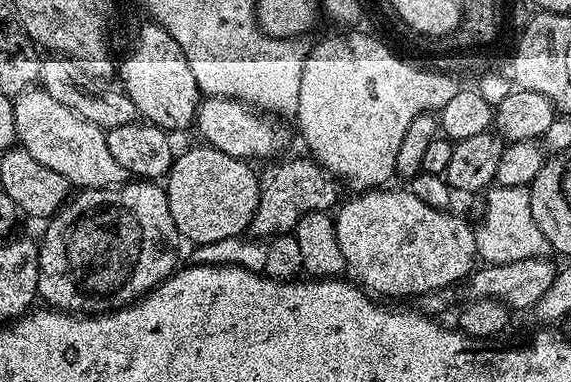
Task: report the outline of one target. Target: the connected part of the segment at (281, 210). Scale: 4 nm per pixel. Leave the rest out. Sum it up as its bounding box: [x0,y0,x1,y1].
[248,159,338,241]

